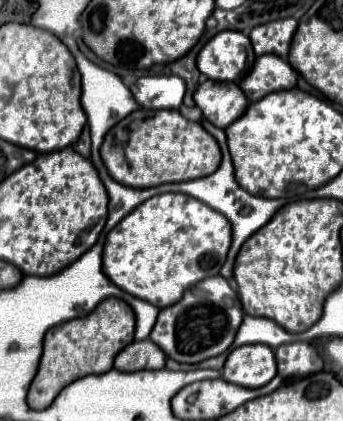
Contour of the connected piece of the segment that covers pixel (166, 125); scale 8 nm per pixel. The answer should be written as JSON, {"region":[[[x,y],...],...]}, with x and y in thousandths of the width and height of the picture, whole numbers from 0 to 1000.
{"region":[[[397,261],[332,299],[292,352],[315,413],[379,447],[443,447],[484,432],[536,432],[618,413],[641,390],[636,337],[519,261]]]}

